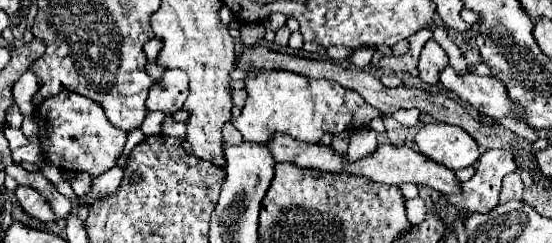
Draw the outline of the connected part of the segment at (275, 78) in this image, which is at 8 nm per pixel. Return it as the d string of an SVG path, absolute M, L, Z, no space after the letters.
M250 71L246 91L246 105L232 125L242 133L244 141L258 145L272 141L274 133L284 133L304 143L318 143L324 133L338 135L342 131L356 131L370 125L374 117L382 117L382 113L372 109L372 105L368 105L356 91L344 89L328 79L308 79L288 71Z

